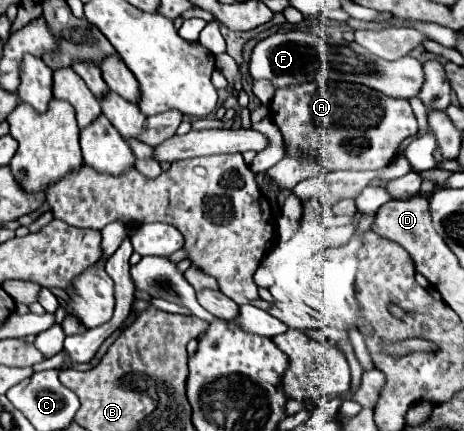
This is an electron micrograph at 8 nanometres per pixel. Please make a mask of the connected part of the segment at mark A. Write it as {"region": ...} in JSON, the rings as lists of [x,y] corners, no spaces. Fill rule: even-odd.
{"region":[[[304,82],[278,88],[272,98],[272,120],[290,146],[314,152],[318,150],[324,154],[328,158],[330,170],[380,170],[396,158],[400,144],[418,132],[410,102],[386,98],[368,86],[350,82]]]}

